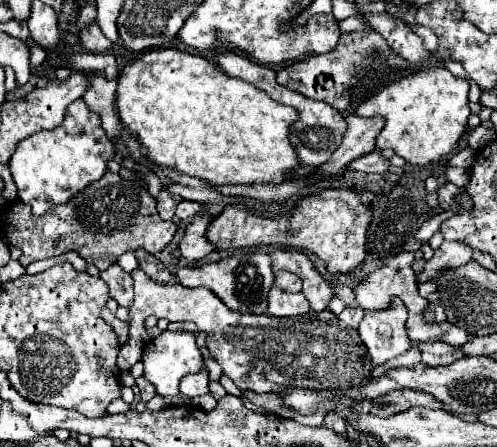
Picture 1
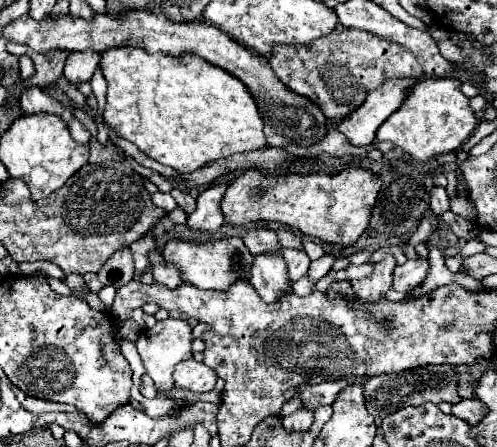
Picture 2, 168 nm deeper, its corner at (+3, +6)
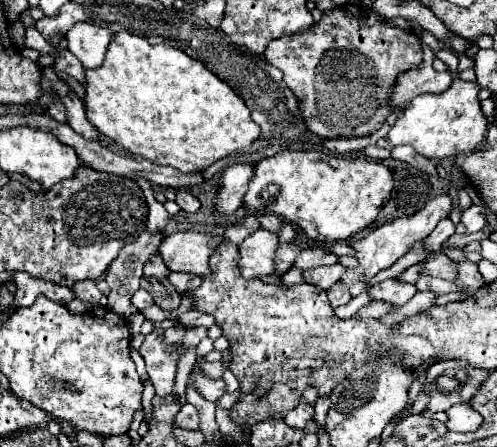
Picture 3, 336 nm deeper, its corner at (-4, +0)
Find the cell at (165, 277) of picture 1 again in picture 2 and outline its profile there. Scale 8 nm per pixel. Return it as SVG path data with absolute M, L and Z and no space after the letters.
M151 250L151 252L147 254L147 258L149 258L151 266L153 266L153 278L155 278L155 282L159 282L159 284L163 284L163 286L167 286L167 288L177 288L177 286L183 282L183 280L179 278L177 268L171 266L171 264L167 264L167 262L163 260L161 252Z

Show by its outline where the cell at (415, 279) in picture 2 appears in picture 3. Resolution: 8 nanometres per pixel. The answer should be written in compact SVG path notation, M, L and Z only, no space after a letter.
M384 280L376 286L372 286L368 290L368 294L374 302L386 302L392 306L402 306L416 294L416 286L402 284L398 280Z

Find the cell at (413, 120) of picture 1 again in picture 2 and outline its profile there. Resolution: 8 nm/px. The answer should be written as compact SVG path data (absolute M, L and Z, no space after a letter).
M423 78L409 88L405 102L379 130L381 142L391 142L415 160L429 162L433 156L455 152L473 134L477 124L469 108L469 98L461 92L461 82L453 78Z

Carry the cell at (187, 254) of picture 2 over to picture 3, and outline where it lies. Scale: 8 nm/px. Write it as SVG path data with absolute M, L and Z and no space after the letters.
M198 232L170 234L158 248L164 264L172 272L192 272L196 276L208 274L208 258L216 252L220 238Z

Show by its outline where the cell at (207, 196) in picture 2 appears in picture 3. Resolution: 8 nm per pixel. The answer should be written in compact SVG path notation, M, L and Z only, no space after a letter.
M232 164L224 170L222 176L222 188L216 196L216 210L224 214L236 212L238 206L242 206L242 198L248 192L248 182L254 176L252 164Z

